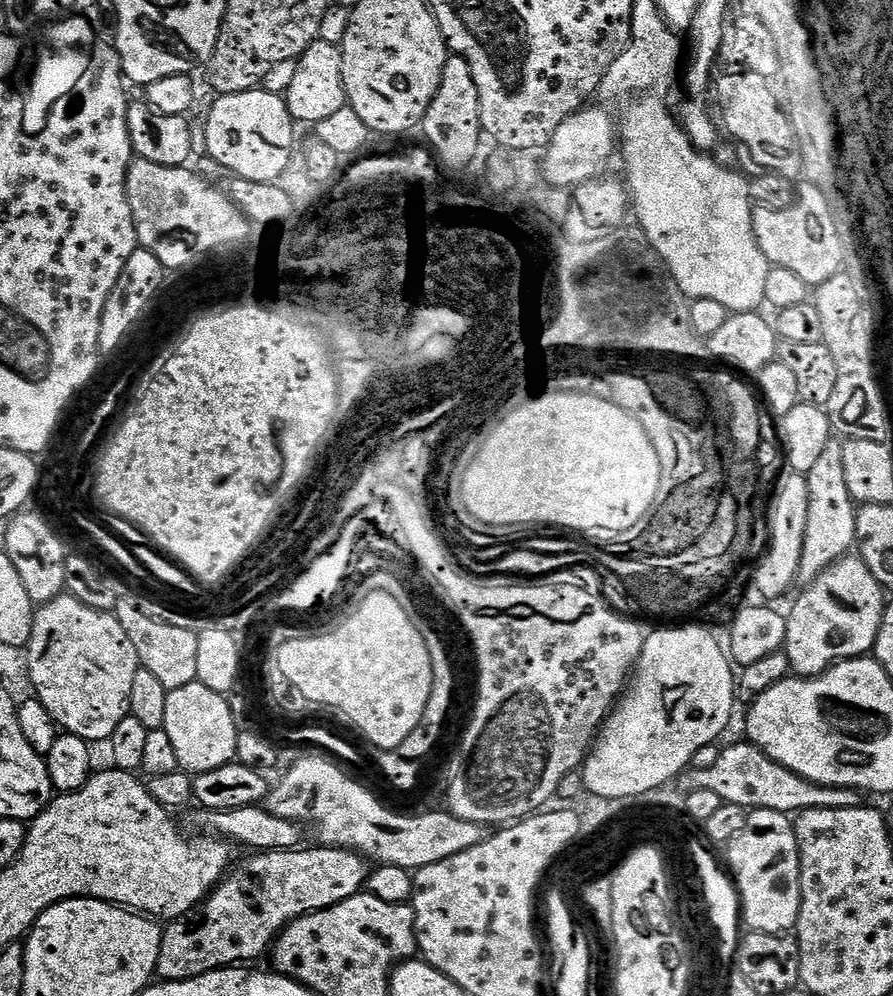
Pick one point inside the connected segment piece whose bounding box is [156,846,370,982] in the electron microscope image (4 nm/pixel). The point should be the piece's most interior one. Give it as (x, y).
(239, 921)

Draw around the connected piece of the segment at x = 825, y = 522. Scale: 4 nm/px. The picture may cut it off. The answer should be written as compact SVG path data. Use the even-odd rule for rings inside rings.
M834 438L826 446L826 450L819 456L818 462L806 474L808 489L810 490L810 510L806 518L806 538L802 546L802 562L800 563L799 579L811 582L820 573L825 572L832 564L837 564L853 551L856 542L856 510L850 490L846 487L846 473L842 467L842 443Z

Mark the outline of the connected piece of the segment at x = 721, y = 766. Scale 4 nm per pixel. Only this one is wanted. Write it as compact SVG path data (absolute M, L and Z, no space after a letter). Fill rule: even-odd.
M751 742L743 743L732 744L729 748L721 747L718 762L714 762L714 766L707 770L692 768L685 771L682 776L685 789L688 792L714 790L714 794L718 794L718 798L722 798L726 804L742 806L745 810L761 808L799 814L806 810L850 810L865 807L865 793L857 792L854 788L835 788L810 782L786 770L786 766L774 762L774 758L758 750L758 746Z

